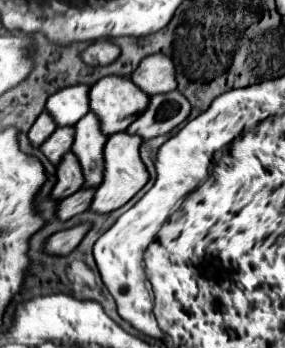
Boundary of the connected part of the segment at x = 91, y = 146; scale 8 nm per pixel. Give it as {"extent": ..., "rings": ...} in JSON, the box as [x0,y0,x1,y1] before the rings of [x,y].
{"extent":[71,112,107,188],"rings":[[[91,112],[75,124],[75,140],[73,140],[71,152],[81,162],[81,172],[85,178],[85,184],[81,188],[93,188],[97,186],[97,182],[101,184],[105,142],[107,142],[107,136],[101,136],[99,120]]]}

